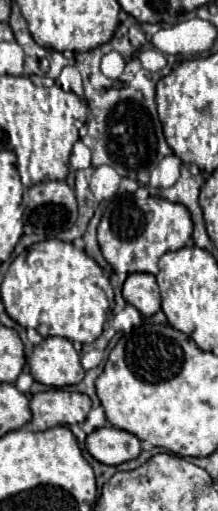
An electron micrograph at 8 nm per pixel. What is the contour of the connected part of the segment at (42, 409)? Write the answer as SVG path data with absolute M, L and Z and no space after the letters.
M46 390L38 392L30 400L32 420L30 428L42 432L54 426L82 424L92 404L86 394L68 392L68 390Z

